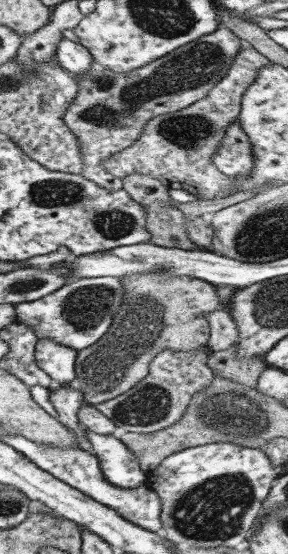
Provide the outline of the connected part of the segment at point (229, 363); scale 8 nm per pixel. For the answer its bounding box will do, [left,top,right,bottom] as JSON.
[207,343,267,388]

